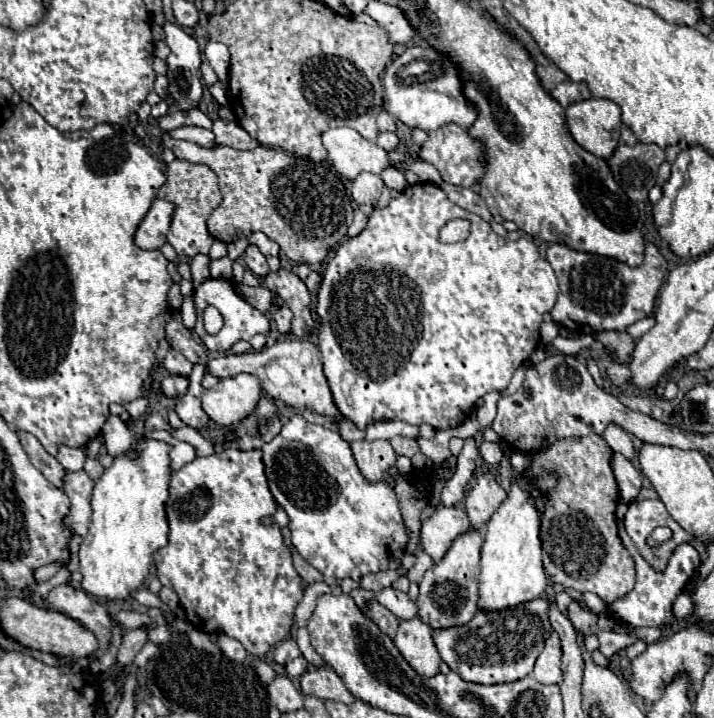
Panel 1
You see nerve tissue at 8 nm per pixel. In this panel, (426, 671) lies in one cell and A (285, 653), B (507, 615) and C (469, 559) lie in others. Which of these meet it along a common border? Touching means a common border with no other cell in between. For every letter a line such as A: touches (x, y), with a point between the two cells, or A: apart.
A: apart
B: touches (435, 646)
C: touches (424, 622)

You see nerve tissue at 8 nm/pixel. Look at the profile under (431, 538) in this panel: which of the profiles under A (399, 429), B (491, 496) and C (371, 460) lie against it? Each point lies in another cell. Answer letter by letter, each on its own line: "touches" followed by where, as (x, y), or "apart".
A: apart
B: touches (467, 516)
C: apart

